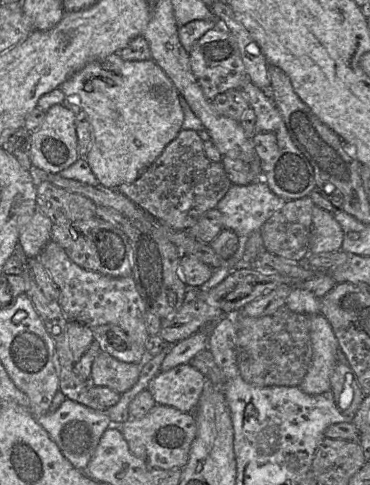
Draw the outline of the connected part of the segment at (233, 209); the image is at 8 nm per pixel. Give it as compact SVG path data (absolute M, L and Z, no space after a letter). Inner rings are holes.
M256 180L248 185L232 185L225 196L217 204L217 209L222 213L223 229L230 229L238 236L238 247L234 255L226 261L226 266L213 269L211 278L202 284L202 290L210 290L220 284L232 271L241 268L242 258L245 253L246 244L251 234L260 230L261 226L279 209L286 200L276 195L264 182Z

